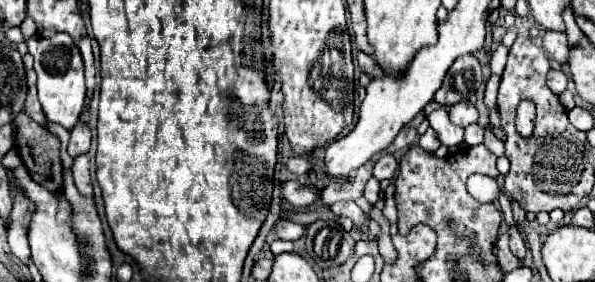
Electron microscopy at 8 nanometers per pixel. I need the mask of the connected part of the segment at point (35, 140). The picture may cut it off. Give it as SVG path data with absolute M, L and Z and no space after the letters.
M26 113L16 117L20 133L16 139L20 157L28 167L32 179L48 191L62 189L62 165L60 165L60 141L44 127L34 123Z

